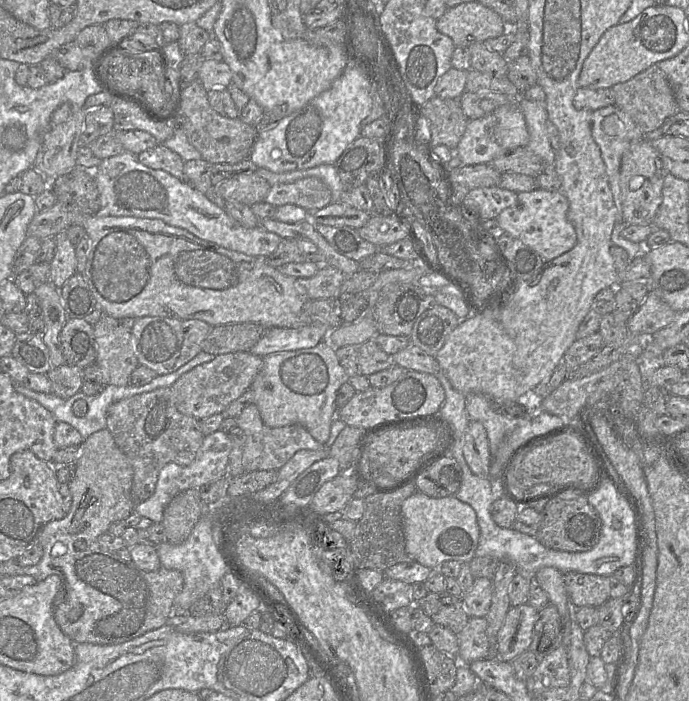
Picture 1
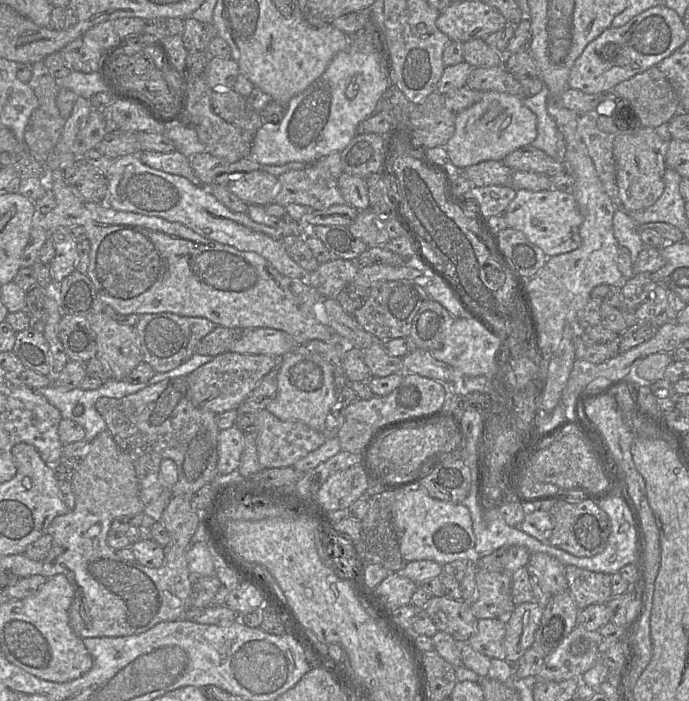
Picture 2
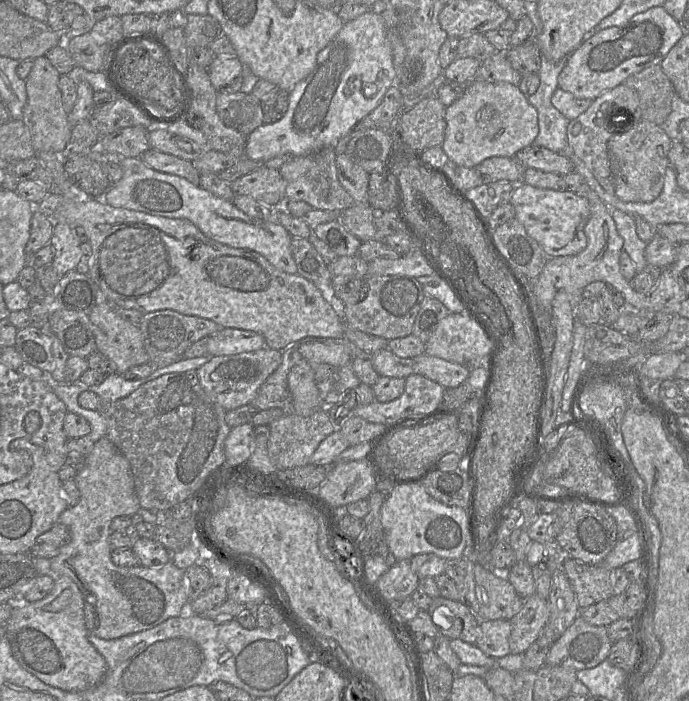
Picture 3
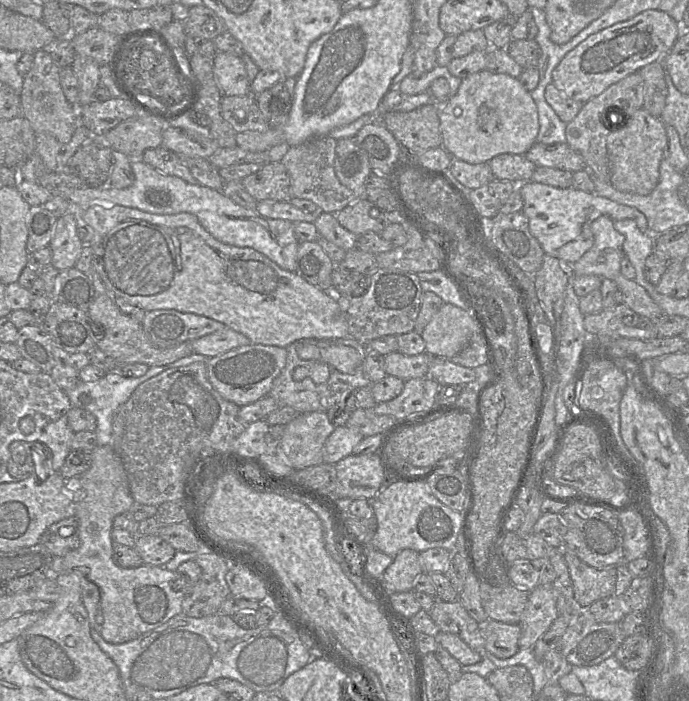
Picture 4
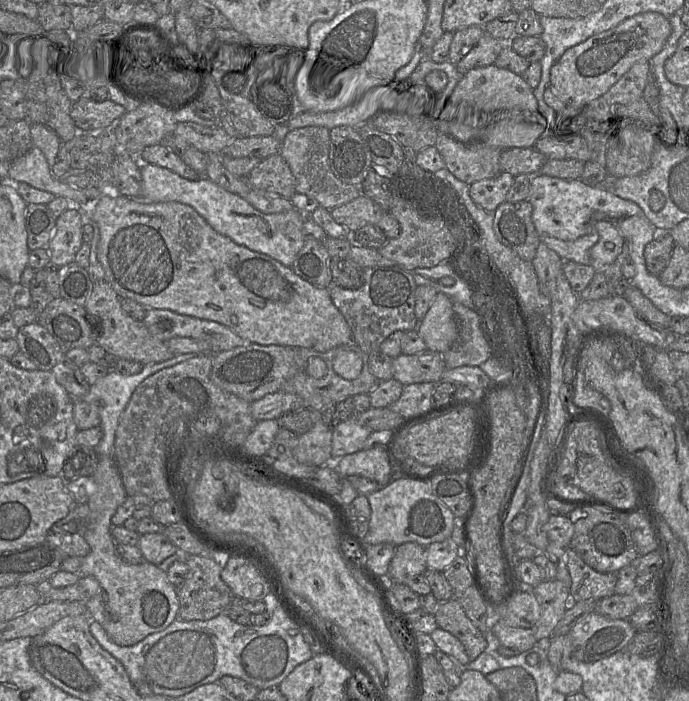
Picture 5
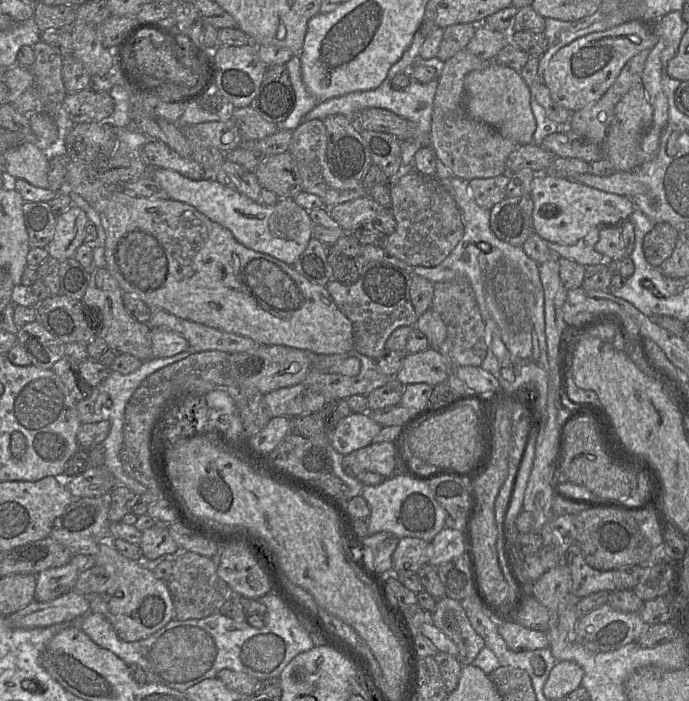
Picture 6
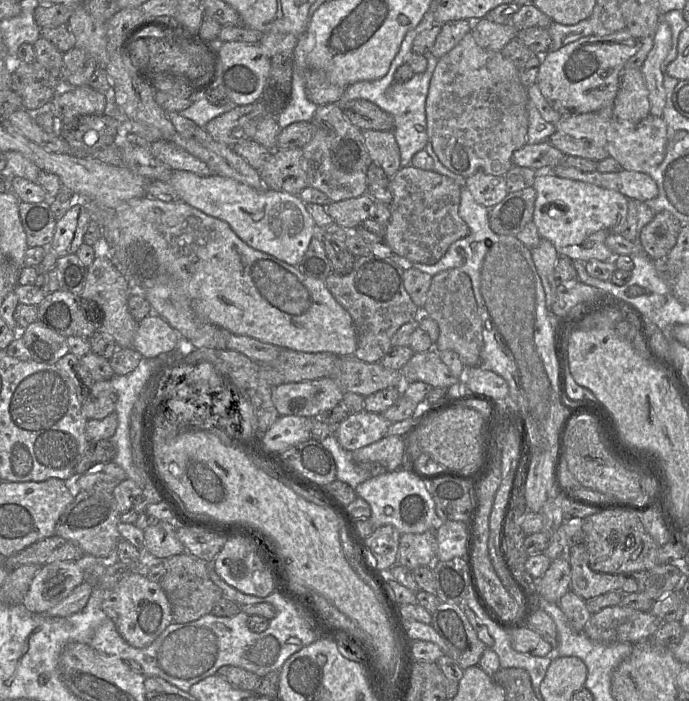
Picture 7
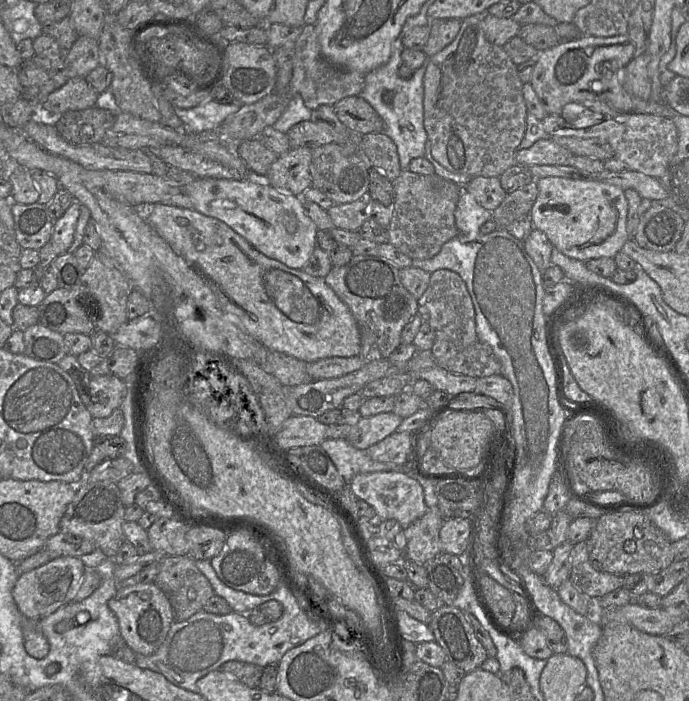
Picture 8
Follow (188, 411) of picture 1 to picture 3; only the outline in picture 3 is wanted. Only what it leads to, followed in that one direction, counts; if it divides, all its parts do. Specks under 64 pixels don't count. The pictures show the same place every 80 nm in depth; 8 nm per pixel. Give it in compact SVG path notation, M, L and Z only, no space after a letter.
M264 347L235 355L214 356L196 370L201 387L208 397L226 411L249 404L265 380L282 361L282 351Z

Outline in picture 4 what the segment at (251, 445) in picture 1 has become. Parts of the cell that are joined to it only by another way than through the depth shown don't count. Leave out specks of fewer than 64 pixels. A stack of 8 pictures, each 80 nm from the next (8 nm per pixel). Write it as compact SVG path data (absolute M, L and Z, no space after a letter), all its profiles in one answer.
M325 412L299 413L284 426L284 462L295 470L322 464L322 447L334 429Z

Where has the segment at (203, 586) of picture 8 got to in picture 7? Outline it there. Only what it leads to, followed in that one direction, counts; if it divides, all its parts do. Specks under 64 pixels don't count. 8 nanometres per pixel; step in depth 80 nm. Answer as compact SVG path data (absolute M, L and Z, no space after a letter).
M188 552L174 555L164 561L166 572L159 584L172 609L173 622L187 623L211 613L214 603L222 596L222 590L210 579L208 563Z

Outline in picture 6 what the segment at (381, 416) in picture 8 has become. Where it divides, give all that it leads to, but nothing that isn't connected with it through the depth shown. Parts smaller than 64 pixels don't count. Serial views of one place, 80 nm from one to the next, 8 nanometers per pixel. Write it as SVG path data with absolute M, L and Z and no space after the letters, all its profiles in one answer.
M351 412L331 431L331 445L342 455L370 445L381 426L367 414Z

